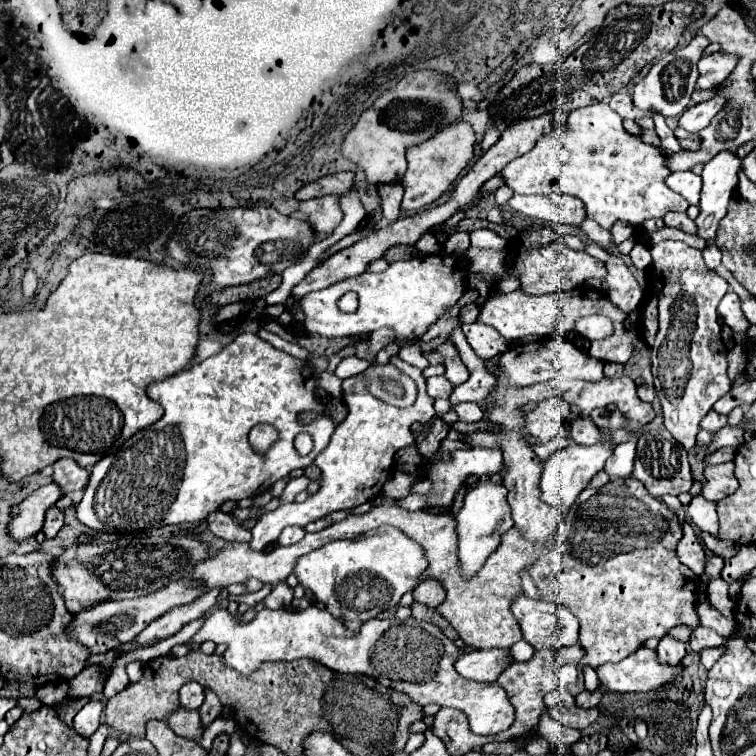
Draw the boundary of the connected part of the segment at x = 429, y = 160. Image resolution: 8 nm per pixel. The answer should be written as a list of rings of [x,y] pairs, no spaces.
[[[460,120],[460,122],[440,130],[434,138],[422,142],[420,146],[410,148],[406,152],[408,170],[400,182],[404,186],[402,210],[416,212],[416,210],[426,208],[428,204],[436,202],[450,188],[450,184],[462,174],[462,170],[468,166],[468,162],[472,160],[474,144],[476,144],[476,134],[474,134],[472,126],[466,120]]]

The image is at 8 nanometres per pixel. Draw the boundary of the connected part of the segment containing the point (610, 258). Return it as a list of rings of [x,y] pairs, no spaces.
[[[578,232],[578,236],[582,238],[582,242],[586,242],[586,252],[590,256],[596,256],[598,260],[602,260],[608,268],[608,276],[606,276],[606,282],[608,282],[608,296],[610,300],[622,308],[626,314],[630,314],[638,309],[638,305],[642,303],[644,298],[644,290],[640,288],[640,284],[636,282],[636,278],[632,276],[632,272],[628,270],[628,266],[624,264],[622,258],[606,252],[604,248],[596,246],[592,240],[588,240],[582,232]]]

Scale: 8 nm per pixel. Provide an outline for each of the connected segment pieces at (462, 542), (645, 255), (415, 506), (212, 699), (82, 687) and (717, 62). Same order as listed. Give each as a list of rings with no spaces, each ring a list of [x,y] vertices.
[[[482,482],[468,490],[464,496],[464,506],[456,514],[456,534],[458,534],[458,564],[464,578],[472,578],[486,562],[486,558],[500,546],[502,534],[514,526],[510,516],[510,506],[506,502],[506,488],[502,484]]]
[[[636,244],[636,246],[632,248],[632,252],[630,252],[630,260],[632,260],[632,264],[634,264],[636,268],[648,268],[650,262],[652,262],[648,246],[644,246],[644,244]]]
[[[408,494],[406,498],[398,500],[396,504],[398,504],[400,508],[406,508],[406,510],[422,510],[422,508],[426,508],[424,498],[422,498],[422,496],[418,496],[418,494]]]
[[[206,690],[206,700],[204,700],[204,704],[200,706],[198,712],[200,712],[200,720],[202,720],[202,726],[204,726],[204,728],[210,726],[210,724],[222,714],[222,704],[220,704],[220,700],[216,698],[214,692]]]
[[[86,666],[80,676],[72,678],[68,696],[78,698],[78,696],[90,696],[94,692],[100,692],[106,682],[106,678],[100,674],[100,670],[102,670],[102,666]]]
[[[714,52],[714,54],[704,54],[698,62],[698,88],[716,88],[720,86],[728,74],[734,70],[738,64],[736,54],[726,54],[726,52]]]

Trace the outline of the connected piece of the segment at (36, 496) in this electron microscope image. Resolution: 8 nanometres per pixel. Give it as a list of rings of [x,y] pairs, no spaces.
[[[50,482],[46,486],[40,486],[34,490],[14,512],[12,522],[8,526],[8,534],[14,540],[24,540],[28,536],[34,536],[42,530],[44,514],[48,508],[52,508],[58,498],[62,498],[64,492],[60,492],[60,486],[56,482]]]

